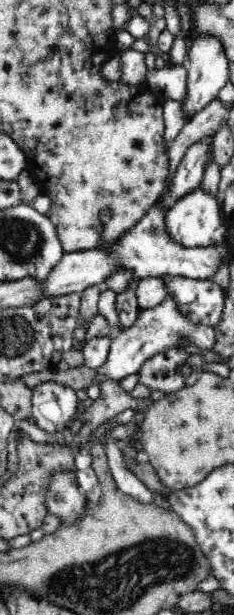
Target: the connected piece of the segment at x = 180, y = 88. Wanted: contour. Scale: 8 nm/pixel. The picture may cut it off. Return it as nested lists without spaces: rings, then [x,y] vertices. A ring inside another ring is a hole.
[[[185,65],[181,67],[163,67],[163,69],[149,69],[149,75],[145,79],[145,83],[153,89],[163,91],[165,97],[181,101],[187,95],[187,69]]]

